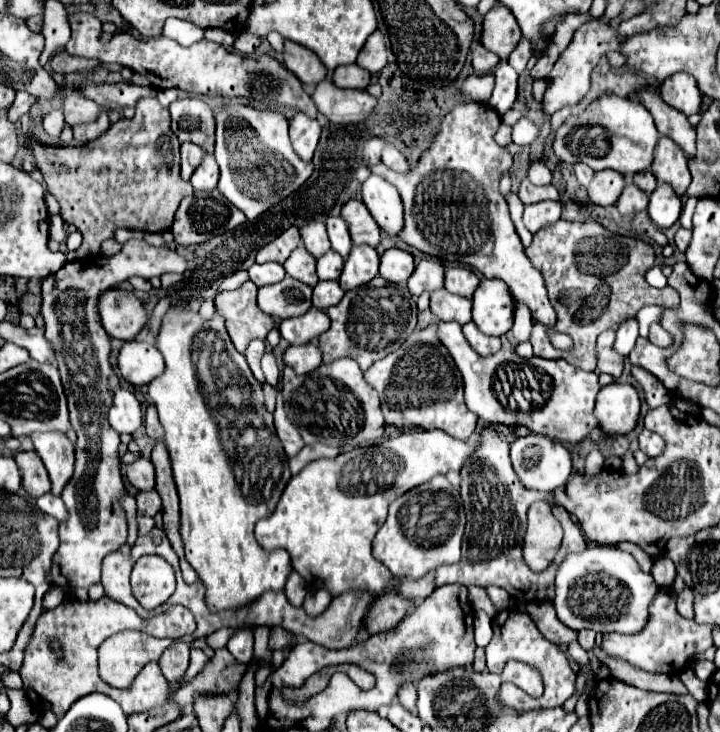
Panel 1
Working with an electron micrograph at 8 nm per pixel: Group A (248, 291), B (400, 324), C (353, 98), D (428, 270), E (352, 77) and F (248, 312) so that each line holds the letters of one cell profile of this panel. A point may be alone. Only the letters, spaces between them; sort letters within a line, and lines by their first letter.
A F
B
C
D
E

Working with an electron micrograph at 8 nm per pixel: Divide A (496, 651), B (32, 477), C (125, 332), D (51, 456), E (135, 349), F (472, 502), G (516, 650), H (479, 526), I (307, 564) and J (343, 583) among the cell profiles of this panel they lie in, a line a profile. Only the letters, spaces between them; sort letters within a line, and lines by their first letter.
A G
B
C
D
E
F H
I J

